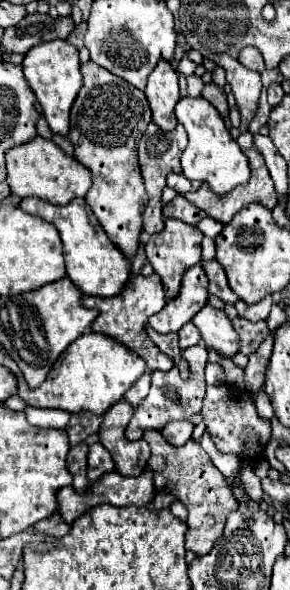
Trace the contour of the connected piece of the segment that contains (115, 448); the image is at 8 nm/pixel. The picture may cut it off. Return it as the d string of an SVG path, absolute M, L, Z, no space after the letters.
M126 401L114 403L106 413L104 421L100 425L98 437L100 443L110 451L116 471L124 477L136 477L146 469L146 459L150 453L148 445L144 441L128 441L124 437L124 429L134 413L132 405L126 405Z

